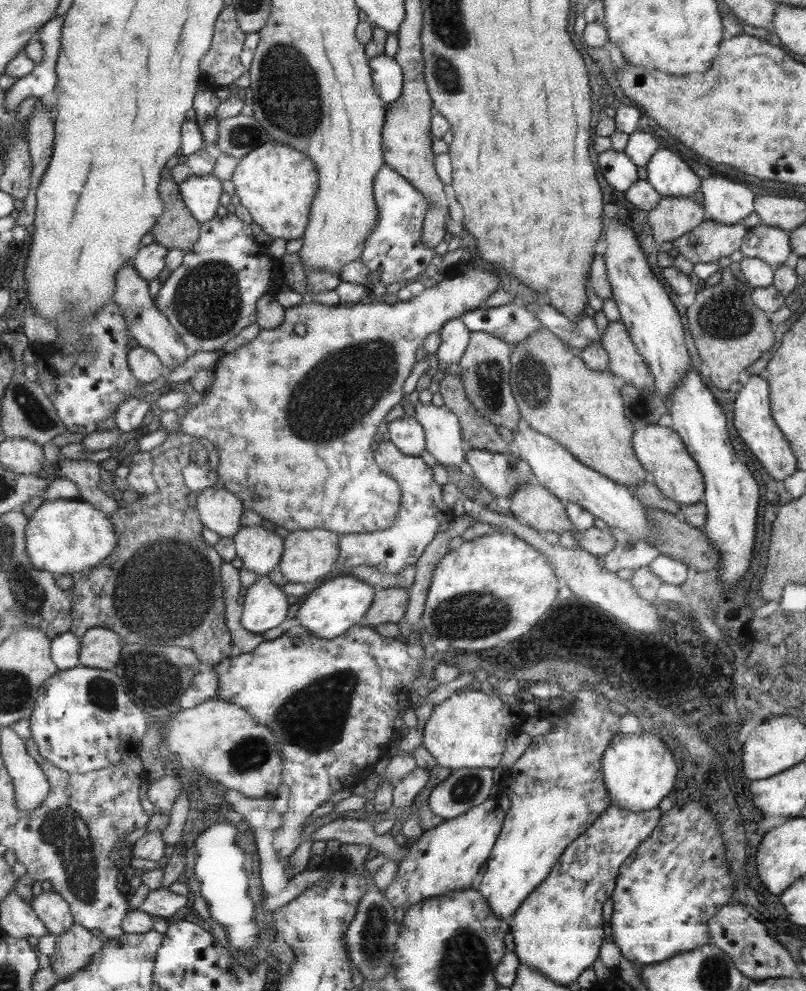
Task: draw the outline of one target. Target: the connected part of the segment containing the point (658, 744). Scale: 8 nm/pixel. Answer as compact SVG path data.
M616 733L602 756L602 773L610 804L629 812L651 811L673 788L675 760L665 743L652 733Z

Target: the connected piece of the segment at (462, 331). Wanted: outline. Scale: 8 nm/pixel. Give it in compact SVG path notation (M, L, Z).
M459 319L447 321L441 329L440 344L435 352L439 365L458 362L468 344L469 334Z

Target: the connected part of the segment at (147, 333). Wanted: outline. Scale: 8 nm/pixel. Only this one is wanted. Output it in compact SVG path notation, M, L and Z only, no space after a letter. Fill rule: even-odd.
M133 261L119 271L116 291L111 300L115 304L119 304L127 326L131 330L131 336L137 342L138 347L149 349L151 353L155 353L155 356L162 360L162 364L167 366L169 371L183 365L190 352L185 348L186 345L183 344L175 330L169 326L170 322L167 322L163 314L155 309L155 304L151 302L149 292L147 292L147 280L138 275Z

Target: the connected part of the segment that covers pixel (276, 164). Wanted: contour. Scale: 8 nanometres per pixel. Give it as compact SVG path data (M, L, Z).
M269 140L238 159L231 182L235 196L269 240L299 239L310 220L310 204L318 190L318 171L306 153Z

